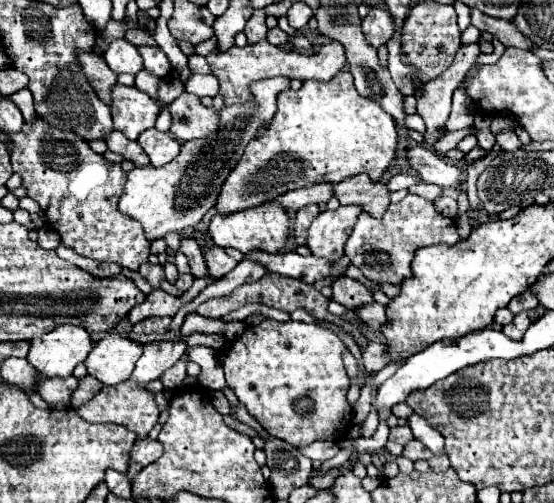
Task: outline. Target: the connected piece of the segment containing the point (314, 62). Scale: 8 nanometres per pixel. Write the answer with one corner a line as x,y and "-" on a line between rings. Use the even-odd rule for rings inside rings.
266,38
256,42
256,44
248,44
244,48
232,46
226,52
210,52
208,62
212,64
212,74
220,80
220,92
224,94
224,106
232,106
232,104
248,104
252,102
256,106
256,98
250,90
252,82
258,80
266,80
266,78
276,78
276,76
284,76
288,80
318,80
318,82
330,82
330,78
334,78
342,66
346,64
346,56
344,56
344,46
340,42
328,42
324,44
316,54
302,54
298,50
284,50
280,46
270,44

